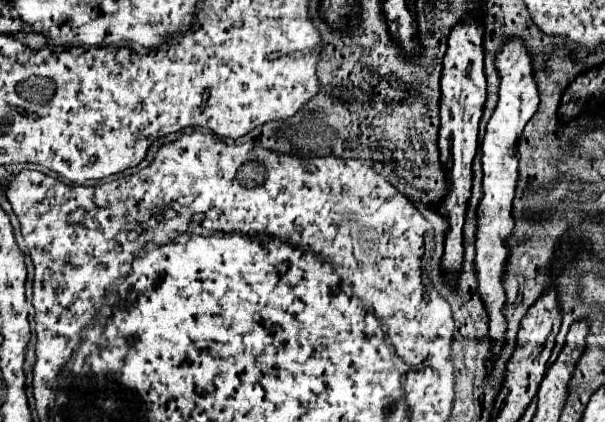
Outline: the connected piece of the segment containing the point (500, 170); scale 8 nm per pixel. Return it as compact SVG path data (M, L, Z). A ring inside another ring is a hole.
M509 40L503 44L495 66L501 76L499 86L499 102L497 108L487 124L487 132L483 138L483 198L477 206L477 240L475 240L475 276L477 276L477 292L483 300L485 312L489 316L489 356L485 360L487 372L493 370L495 362L499 360L505 348L505 332L507 332L507 318L505 318L505 288L503 288L503 274L505 264L509 258L507 238L513 234L515 218L513 218L513 198L517 190L517 162L519 162L519 136L529 122L529 118L537 112L539 94L533 82L533 68L529 54L521 40Z

